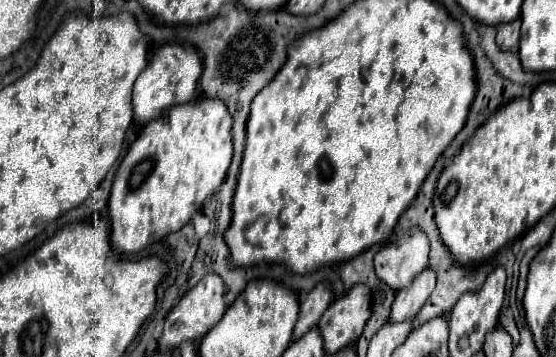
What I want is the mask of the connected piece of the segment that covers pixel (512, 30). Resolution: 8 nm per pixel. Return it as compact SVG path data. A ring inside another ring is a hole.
M516 19L512 23L502 23L496 29L498 29L496 43L506 51L516 51L518 43L520 43L520 19Z

